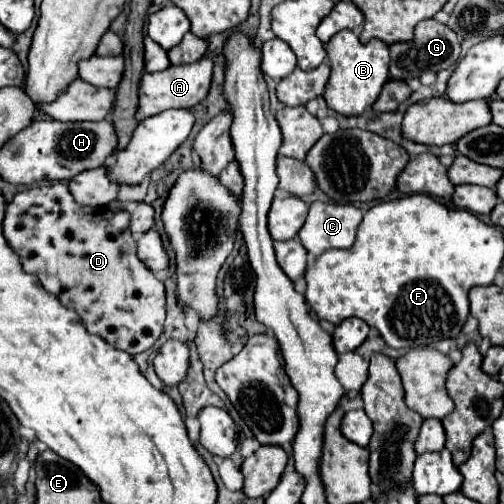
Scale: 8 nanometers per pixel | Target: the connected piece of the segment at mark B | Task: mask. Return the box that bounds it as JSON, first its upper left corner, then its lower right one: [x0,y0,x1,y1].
[323,32,389,116]

